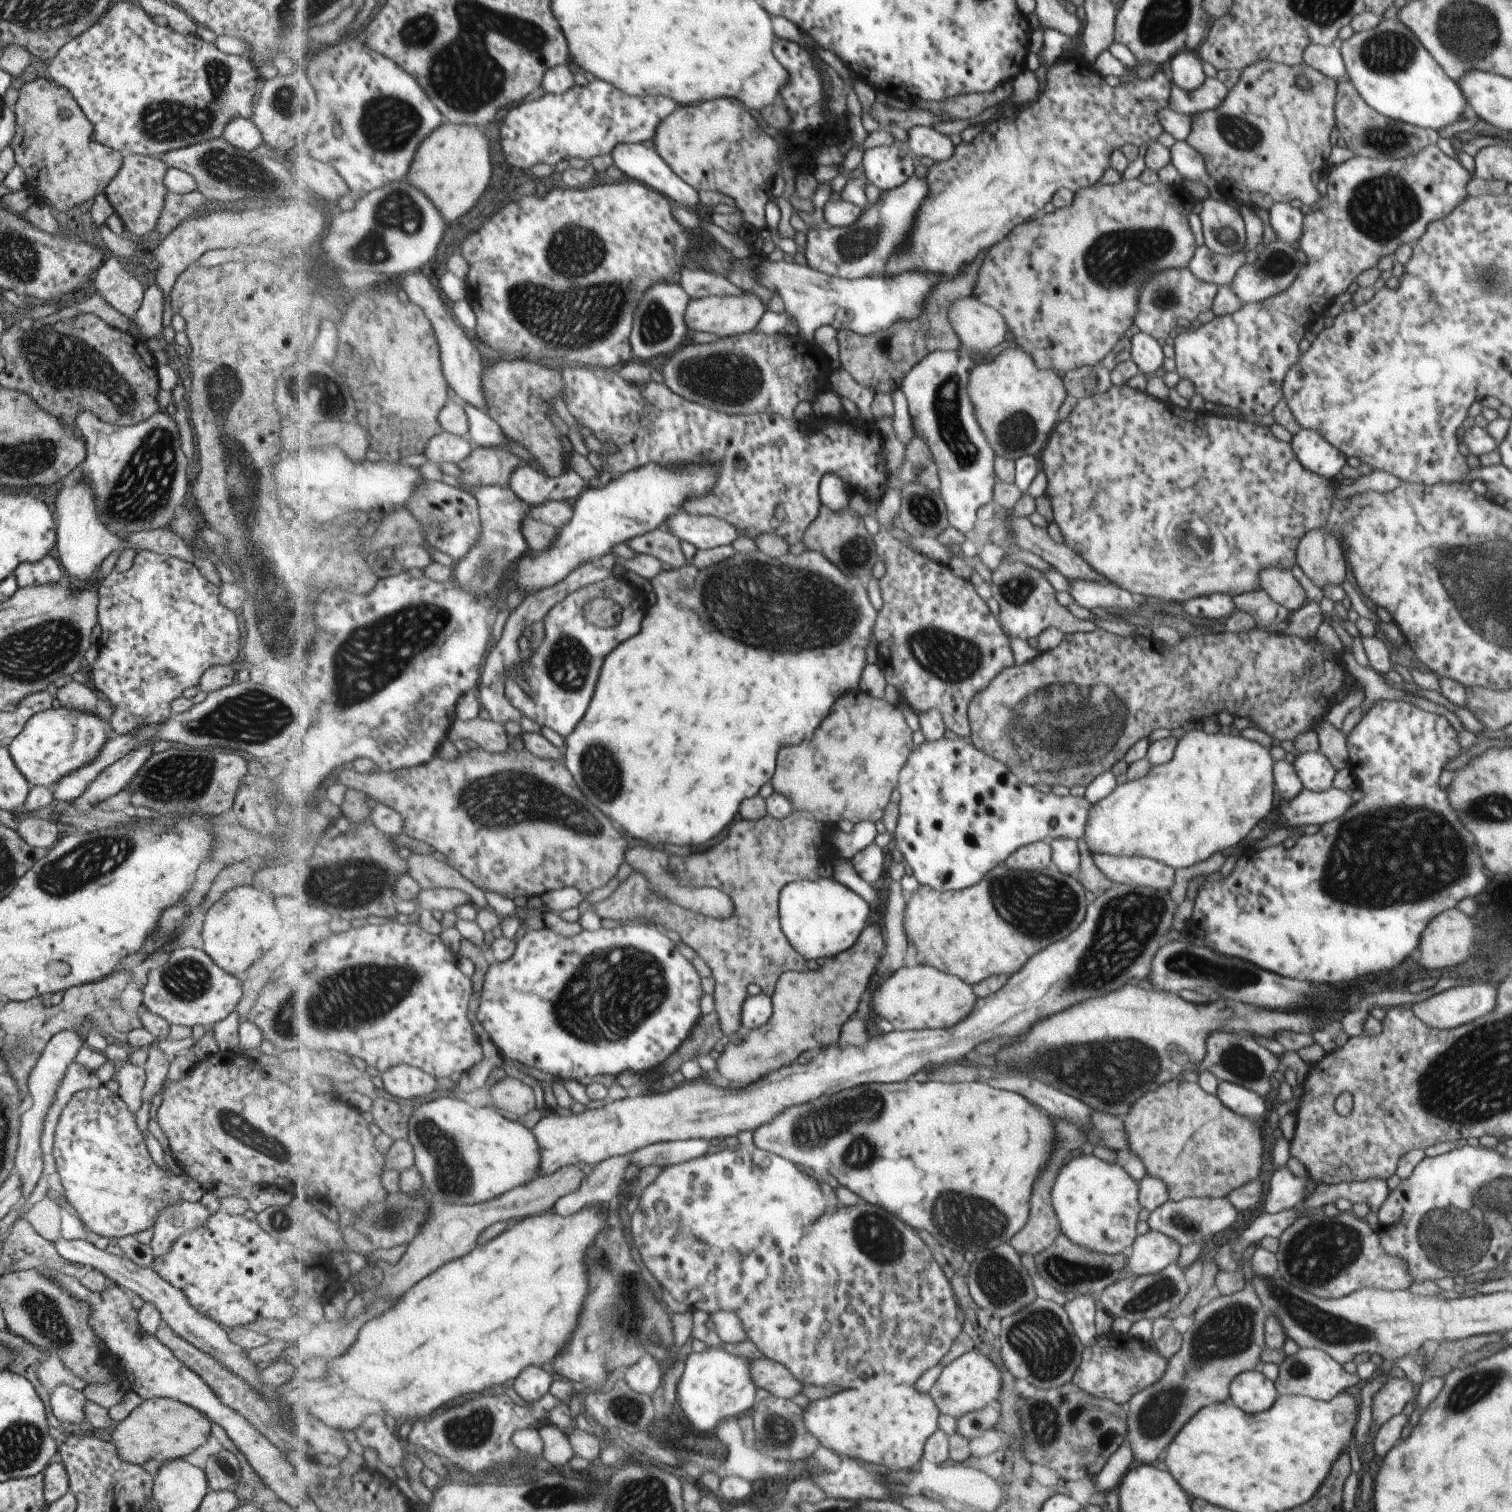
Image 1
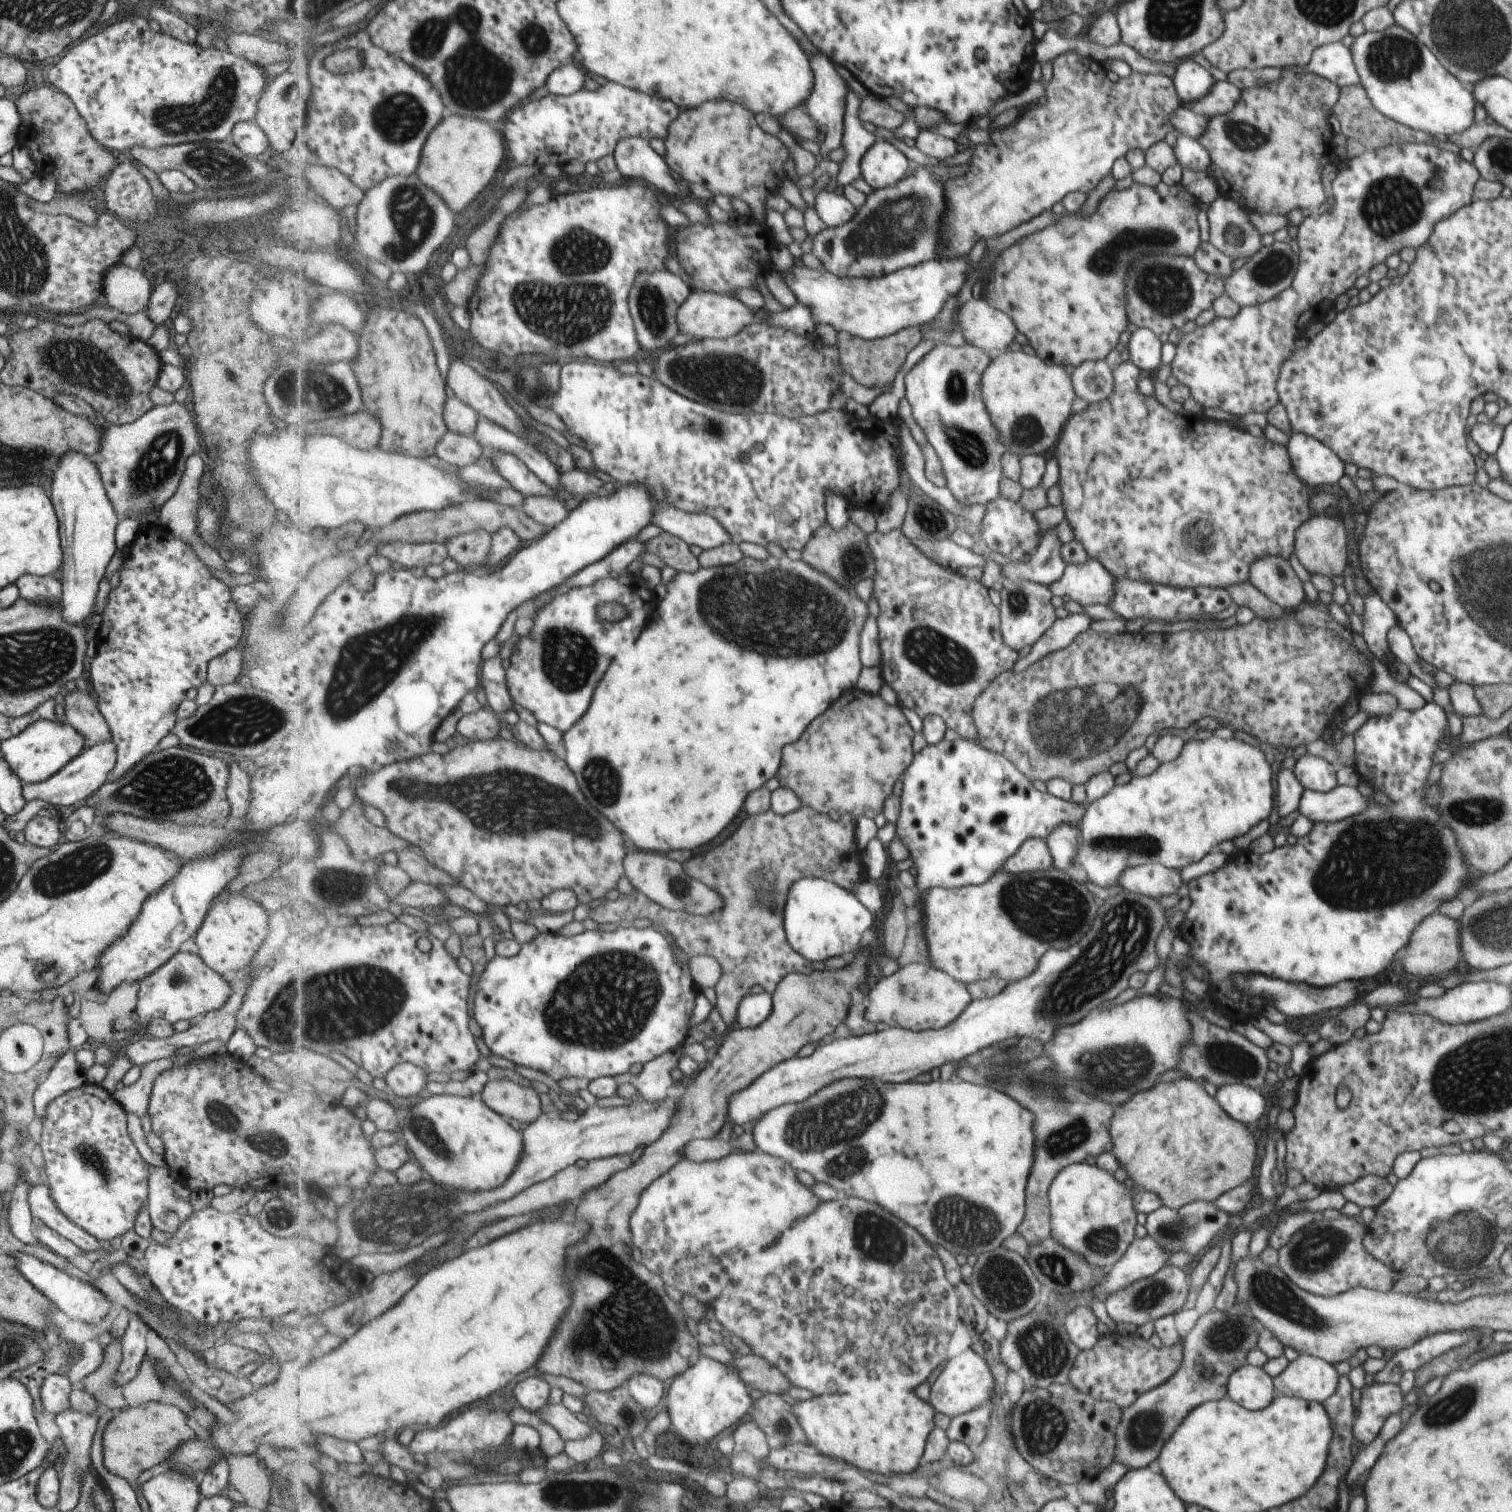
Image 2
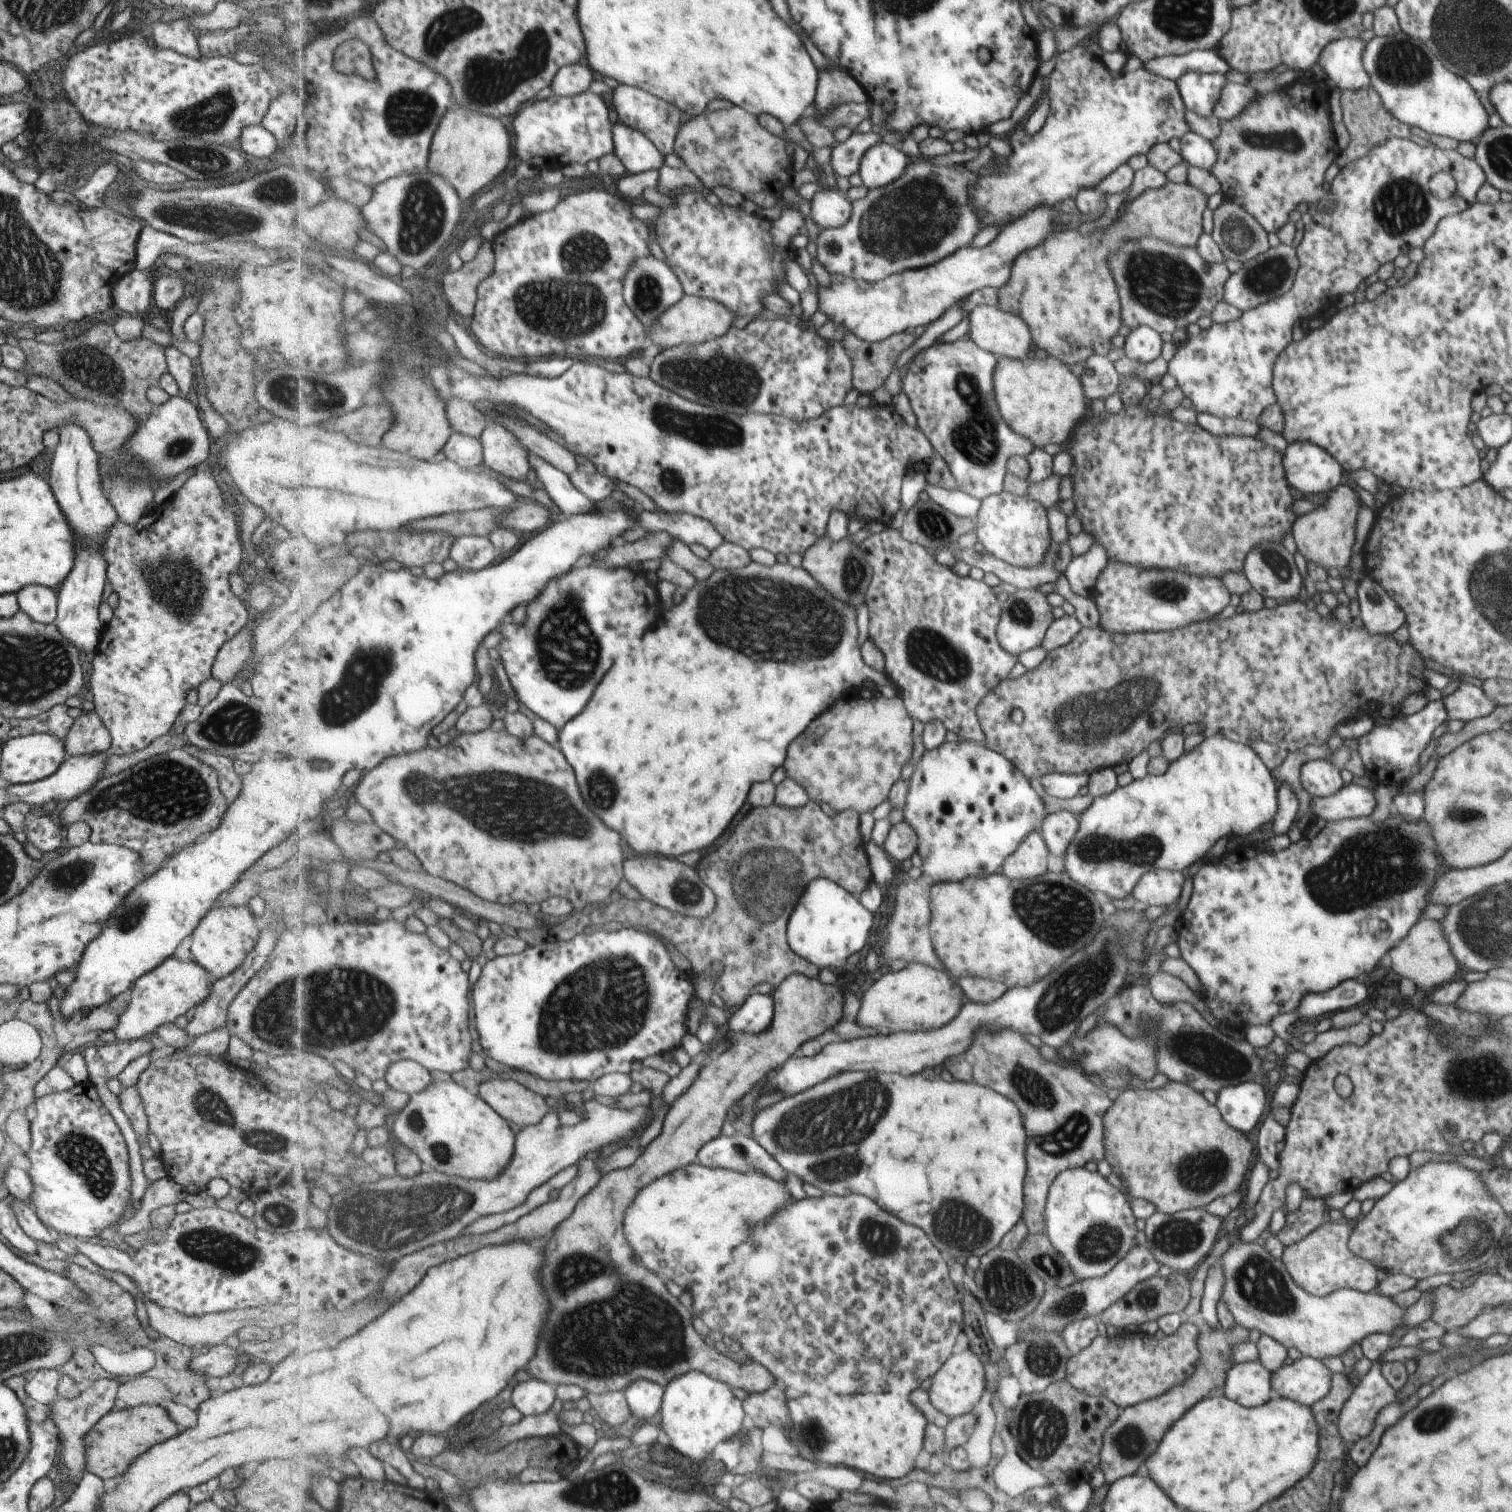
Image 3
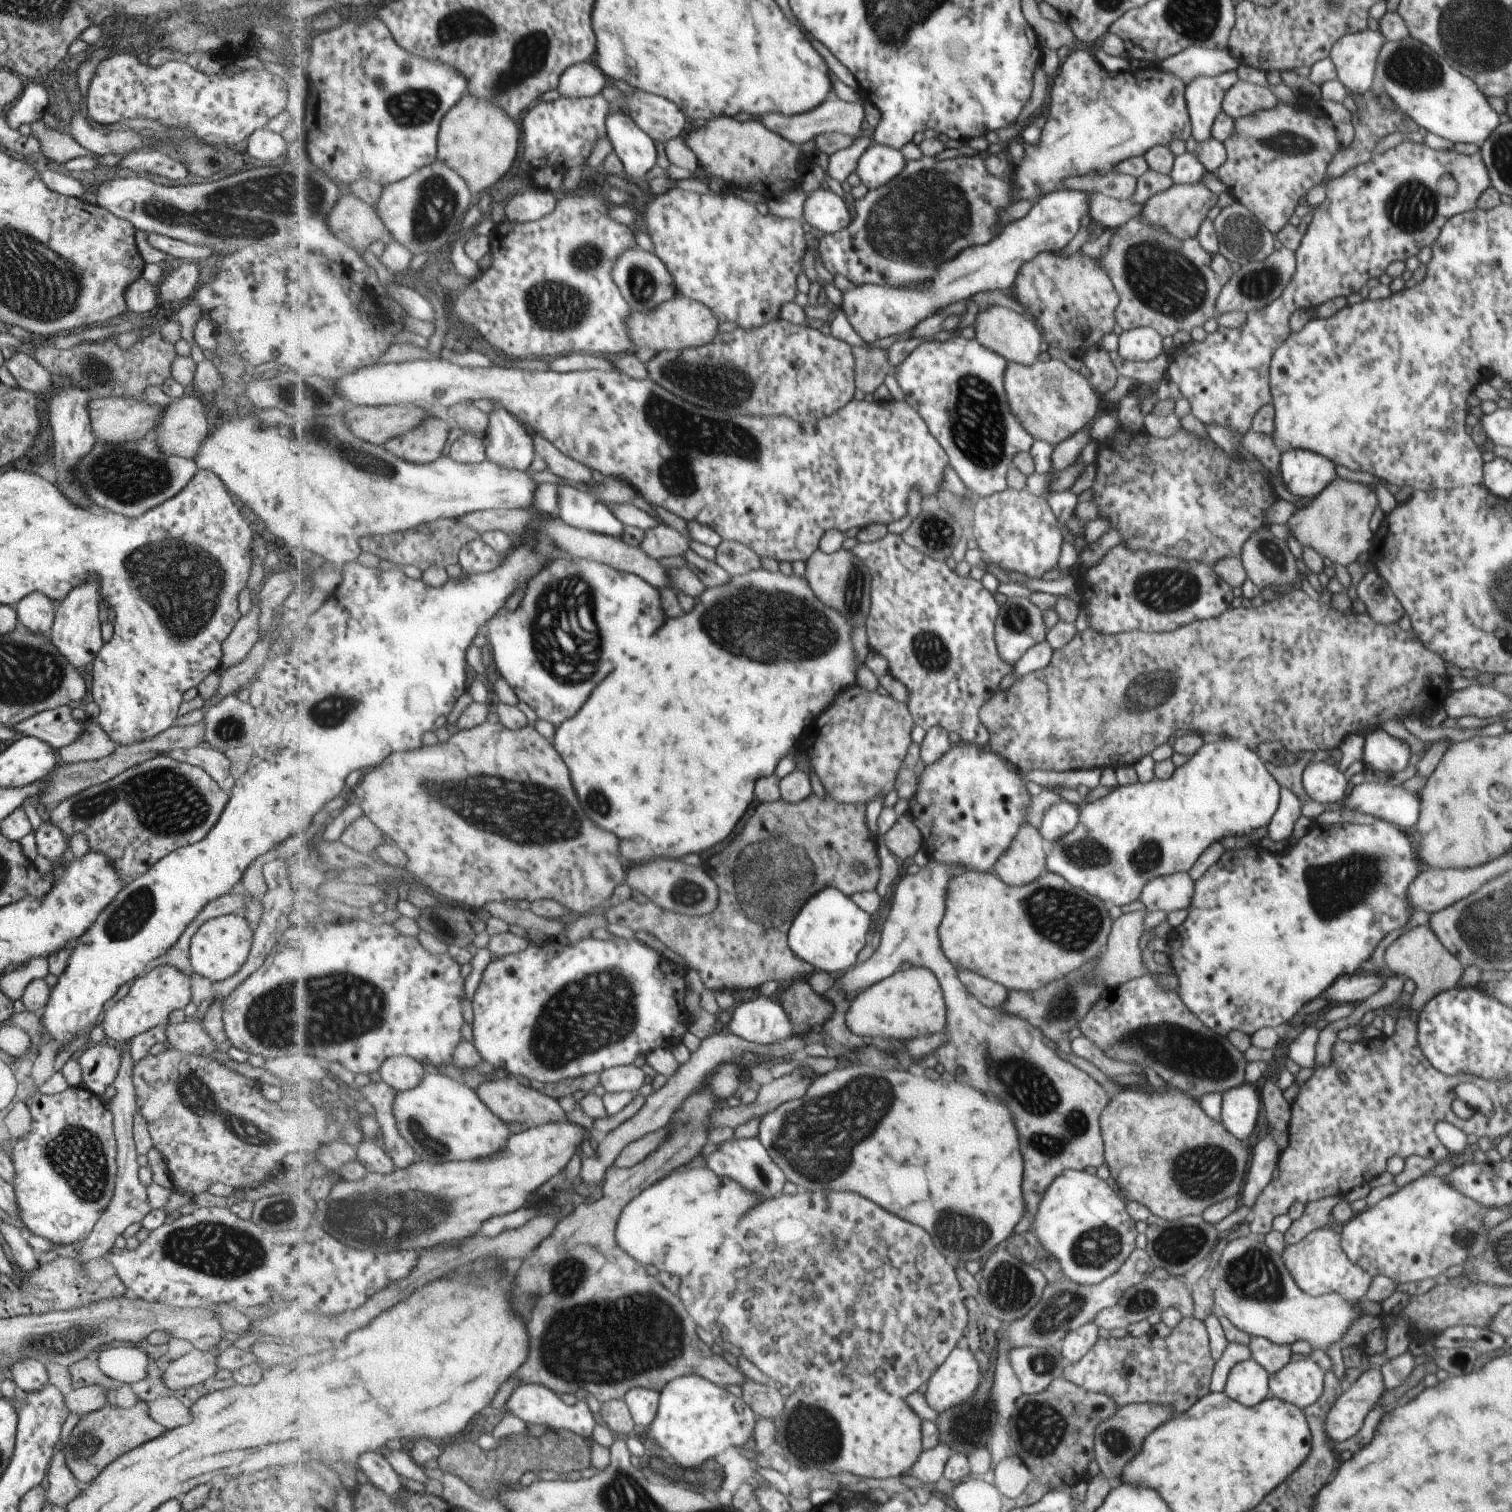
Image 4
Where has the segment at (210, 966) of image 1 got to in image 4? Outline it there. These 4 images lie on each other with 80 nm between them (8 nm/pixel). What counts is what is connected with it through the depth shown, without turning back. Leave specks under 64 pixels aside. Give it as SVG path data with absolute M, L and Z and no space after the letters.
M158 965L142 976L137 977L129 986L129 992L107 1009L100 1021L100 1030L111 1040L119 1042L130 1041L133 1036L141 1034L153 1026L163 1026L169 1023L169 1014L173 1010L182 1010L191 999L191 976L183 974L173 966Z

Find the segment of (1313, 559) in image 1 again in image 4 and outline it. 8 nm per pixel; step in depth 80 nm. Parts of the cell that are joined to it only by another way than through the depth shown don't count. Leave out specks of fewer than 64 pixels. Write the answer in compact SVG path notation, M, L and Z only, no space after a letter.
M1335 478L1305 508L1295 510L1286 525L1300 547L1309 546L1321 559L1327 558L1331 563L1345 567L1362 552L1369 553L1373 545L1374 534L1369 530L1368 523L1375 507L1379 506L1379 498L1373 488L1367 486L1367 482Z

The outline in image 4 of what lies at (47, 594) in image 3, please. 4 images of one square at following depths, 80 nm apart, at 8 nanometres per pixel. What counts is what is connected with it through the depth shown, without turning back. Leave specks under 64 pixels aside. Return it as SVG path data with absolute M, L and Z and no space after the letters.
M39 593L27 594L13 606L18 624L35 634L48 635L54 622L55 603Z

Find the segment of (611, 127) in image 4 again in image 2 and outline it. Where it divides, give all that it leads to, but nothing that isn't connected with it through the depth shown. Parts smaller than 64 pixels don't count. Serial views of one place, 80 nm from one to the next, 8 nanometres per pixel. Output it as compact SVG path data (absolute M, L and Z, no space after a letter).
M639 137L621 139L613 155L618 170L627 178L646 180L680 200L691 194L687 181L673 176L665 156L657 154L649 141Z

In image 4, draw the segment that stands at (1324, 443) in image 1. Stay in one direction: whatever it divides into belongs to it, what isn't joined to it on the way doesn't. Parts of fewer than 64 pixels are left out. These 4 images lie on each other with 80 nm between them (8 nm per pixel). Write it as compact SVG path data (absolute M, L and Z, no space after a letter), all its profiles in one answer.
M1287 450L1280 454L1278 477L1287 492L1302 500L1322 493L1334 481L1335 466L1311 450Z

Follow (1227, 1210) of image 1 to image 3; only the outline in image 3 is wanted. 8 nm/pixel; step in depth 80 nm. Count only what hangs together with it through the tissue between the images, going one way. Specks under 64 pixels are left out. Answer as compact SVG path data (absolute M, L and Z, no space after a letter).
M1204 1208L1185 1209L1170 1215L1155 1210L1145 1219L1144 1246L1151 1251L1159 1266L1164 1264L1179 1272L1193 1271L1196 1264L1201 1262L1211 1250L1215 1236L1222 1228L1221 1222L1222 1218L1211 1216L1209 1212L1205 1212Z

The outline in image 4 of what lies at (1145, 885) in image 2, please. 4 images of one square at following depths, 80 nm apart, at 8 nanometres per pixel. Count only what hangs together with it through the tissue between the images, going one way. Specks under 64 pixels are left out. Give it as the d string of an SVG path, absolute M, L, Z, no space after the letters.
M1179 872L1159 878L1153 878L1143 886L1139 902L1146 911L1169 913L1189 908L1193 900L1193 884L1187 872Z

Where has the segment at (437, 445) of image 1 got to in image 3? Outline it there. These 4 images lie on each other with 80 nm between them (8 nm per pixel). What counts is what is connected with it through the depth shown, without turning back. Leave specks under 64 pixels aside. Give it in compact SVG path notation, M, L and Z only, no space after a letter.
M454 432L442 451L448 460L462 468L481 468L484 463L484 447L481 438Z

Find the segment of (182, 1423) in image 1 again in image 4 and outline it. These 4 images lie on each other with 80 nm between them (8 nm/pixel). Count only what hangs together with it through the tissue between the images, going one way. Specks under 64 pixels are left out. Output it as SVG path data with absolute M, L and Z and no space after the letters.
M136 1401L131 1408L125 1409L110 1404L104 1405L95 1412L81 1416L71 1429L64 1447L65 1466L73 1474L75 1482L85 1486L111 1460L145 1442L150 1442L153 1438L158 1438L163 1434L163 1430L165 1428L161 1424L153 1422L147 1416L147 1405L143 1401Z

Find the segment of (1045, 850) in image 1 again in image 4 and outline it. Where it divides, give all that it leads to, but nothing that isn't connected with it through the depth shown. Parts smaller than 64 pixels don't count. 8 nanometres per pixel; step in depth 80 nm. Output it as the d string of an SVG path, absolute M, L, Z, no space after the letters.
M1027 823L1014 842L1007 846L1007 850L999 854L990 873L1006 886L1022 886L1032 882L1037 876L1046 873L1045 848L1046 843L1037 830Z

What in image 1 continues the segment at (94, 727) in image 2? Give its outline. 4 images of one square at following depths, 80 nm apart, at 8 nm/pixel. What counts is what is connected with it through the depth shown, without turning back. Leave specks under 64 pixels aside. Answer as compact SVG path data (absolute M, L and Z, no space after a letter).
M71 679L55 687L56 693L54 692L54 687L51 688L51 692L61 706L68 709L97 711L95 707L97 696L95 696L94 690L88 684L76 682Z

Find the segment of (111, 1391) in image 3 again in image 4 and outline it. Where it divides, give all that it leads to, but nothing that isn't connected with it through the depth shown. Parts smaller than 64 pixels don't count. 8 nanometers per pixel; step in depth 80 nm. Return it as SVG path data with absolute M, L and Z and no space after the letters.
M91 1384L91 1386L70 1390L67 1394L63 1394L67 1415L85 1416L89 1412L95 1412L95 1410L99 1410L104 1405L110 1404L105 1398L105 1392L106 1390L103 1390L101 1386Z

